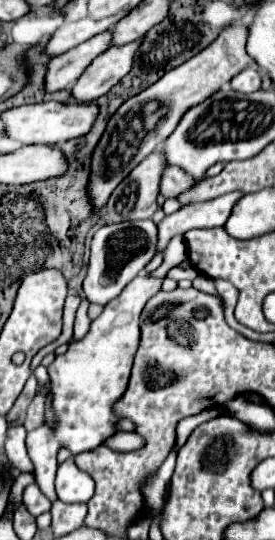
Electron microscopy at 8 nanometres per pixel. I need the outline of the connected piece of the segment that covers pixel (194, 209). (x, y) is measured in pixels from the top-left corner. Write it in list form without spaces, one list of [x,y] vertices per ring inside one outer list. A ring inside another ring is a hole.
[[[228,192],[214,200],[188,204],[182,210],[166,216],[158,226],[158,250],[164,250],[172,236],[184,234],[190,228],[214,228],[226,224],[234,204],[242,198],[242,192]]]

